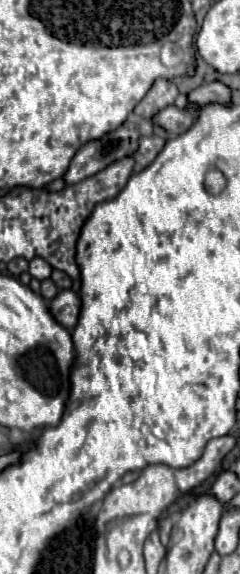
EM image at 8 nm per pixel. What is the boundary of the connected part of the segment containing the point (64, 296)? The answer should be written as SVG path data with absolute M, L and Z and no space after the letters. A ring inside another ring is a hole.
M60 290L56 298L50 302L50 312L58 324L66 330L72 330L78 322L80 314L80 298L72 290Z

